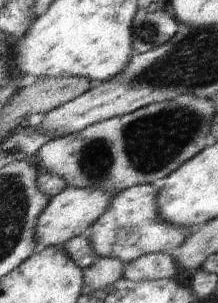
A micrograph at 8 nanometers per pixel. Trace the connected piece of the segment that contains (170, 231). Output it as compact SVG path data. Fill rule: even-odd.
M146 184L119 192L114 196L110 210L87 235L75 237L65 244L66 251L82 269L93 265L99 257L117 257L128 263L149 253L176 253L189 239L192 229L178 227L164 219L158 205L160 190L160 184Z

